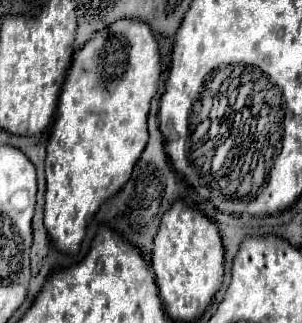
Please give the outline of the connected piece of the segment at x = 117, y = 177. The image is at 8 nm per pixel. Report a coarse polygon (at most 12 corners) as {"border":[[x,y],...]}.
{"border":[[117,20],[75,52],[45,228],[75,254],[147,144],[161,56]]}

